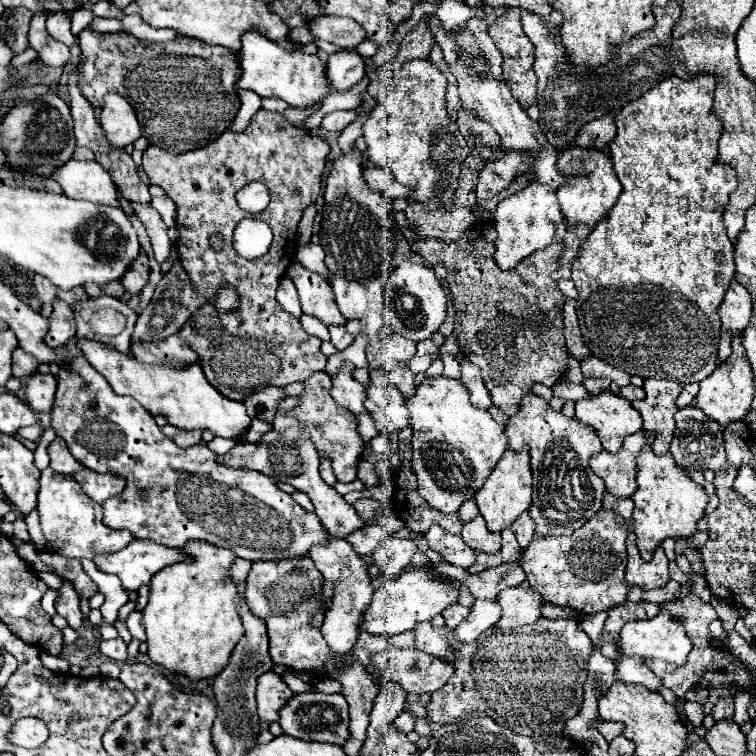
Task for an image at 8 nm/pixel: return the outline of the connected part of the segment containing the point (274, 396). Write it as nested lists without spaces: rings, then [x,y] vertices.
[[[264,388],[262,392],[250,396],[244,404],[246,404],[246,410],[248,410],[248,416],[250,418],[256,418],[256,416],[262,416],[266,418],[268,422],[272,422],[272,416],[278,408],[278,404],[286,398],[284,390],[282,388]]]

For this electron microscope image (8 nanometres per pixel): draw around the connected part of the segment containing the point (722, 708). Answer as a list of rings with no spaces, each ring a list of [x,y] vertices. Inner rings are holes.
[[[732,696],[720,698],[712,708],[712,718],[724,720],[724,718],[732,718],[732,716],[734,716],[734,698]]]

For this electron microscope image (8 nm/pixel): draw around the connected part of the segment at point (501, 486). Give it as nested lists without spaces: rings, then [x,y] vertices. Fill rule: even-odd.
[[[508,448],[504,452],[504,456],[498,460],[498,464],[492,470],[492,474],[488,476],[488,480],[484,482],[484,486],[476,492],[474,500],[480,508],[480,514],[486,520],[488,530],[500,532],[500,530],[508,528],[512,524],[512,520],[516,520],[530,506],[530,500],[532,500],[532,472],[530,472],[528,460],[530,460],[528,448],[524,448],[520,452],[514,452],[512,448]]]

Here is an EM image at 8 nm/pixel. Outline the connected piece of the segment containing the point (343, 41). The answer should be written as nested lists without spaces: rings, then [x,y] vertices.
[[[320,16],[320,20],[312,22],[312,34],[320,40],[346,48],[356,48],[366,38],[364,28],[360,28],[356,20],[340,16]]]

